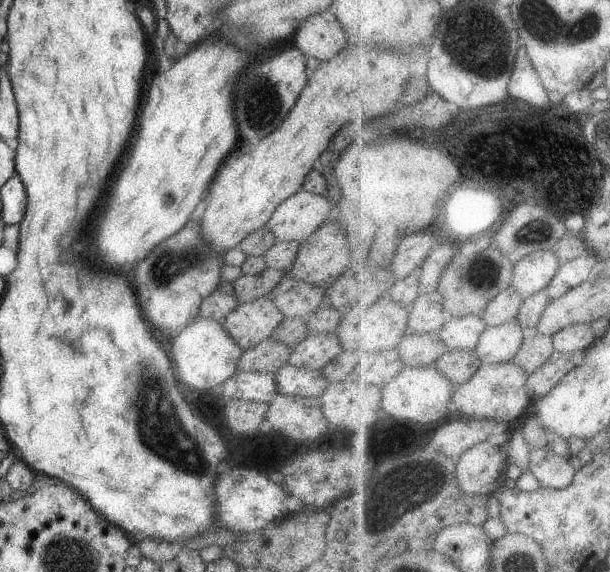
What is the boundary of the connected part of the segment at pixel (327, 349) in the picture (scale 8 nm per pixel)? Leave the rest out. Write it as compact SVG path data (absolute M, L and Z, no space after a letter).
M336 333L309 335L292 349L290 363L294 367L323 370L324 366L341 354L341 344Z

